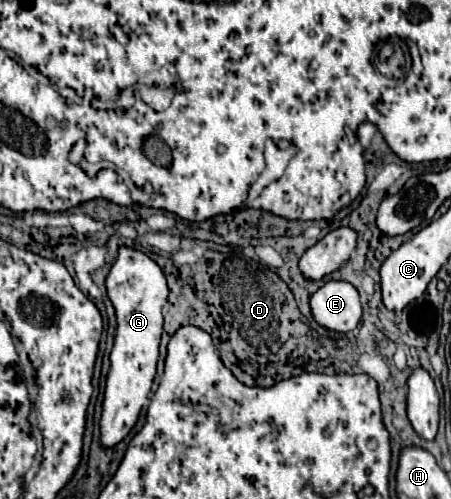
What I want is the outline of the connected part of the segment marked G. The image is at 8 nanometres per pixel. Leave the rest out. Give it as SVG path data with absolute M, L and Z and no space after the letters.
M120 248L118 258L106 278L108 298L112 300L118 316L118 330L110 354L110 372L106 380L106 394L102 404L100 440L104 446L118 444L136 424L138 414L148 400L158 362L158 348L162 336L162 308L168 298L166 278L160 266L144 252Z

